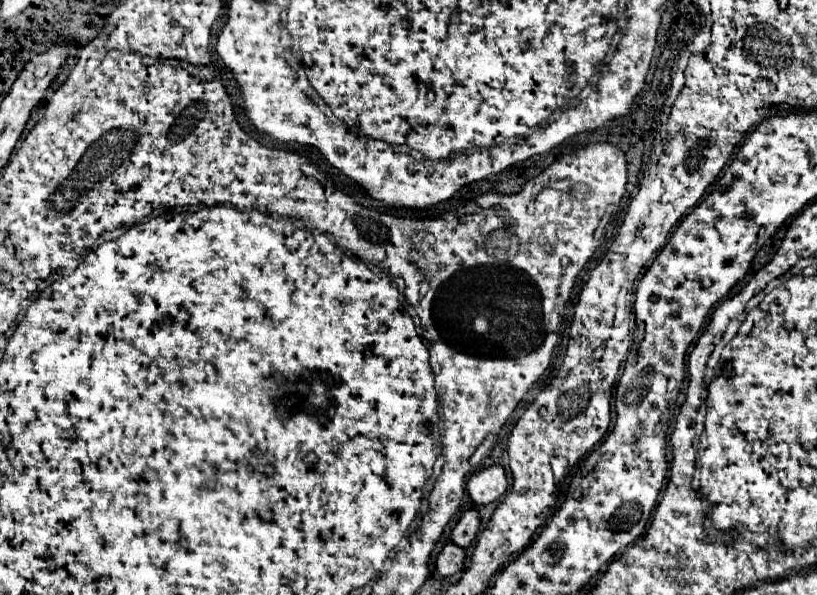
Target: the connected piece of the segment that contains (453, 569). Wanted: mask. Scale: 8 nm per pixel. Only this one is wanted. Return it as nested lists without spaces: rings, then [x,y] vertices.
[[[447,543],[441,553],[437,555],[437,561],[435,561],[435,569],[437,573],[441,575],[457,575],[463,571],[463,565],[465,565],[465,549],[459,549],[457,545],[453,543]]]

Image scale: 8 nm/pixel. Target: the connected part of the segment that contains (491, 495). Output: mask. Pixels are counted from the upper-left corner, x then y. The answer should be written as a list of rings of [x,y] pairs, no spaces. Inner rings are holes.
[[[493,465],[479,473],[473,473],[467,481],[469,499],[477,505],[489,505],[507,491],[507,477],[503,467]]]

